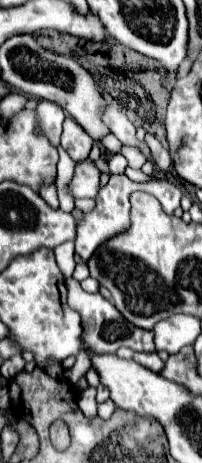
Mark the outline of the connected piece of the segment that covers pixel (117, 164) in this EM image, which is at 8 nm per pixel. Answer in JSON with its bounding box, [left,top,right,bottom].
[108,154,128,174]

